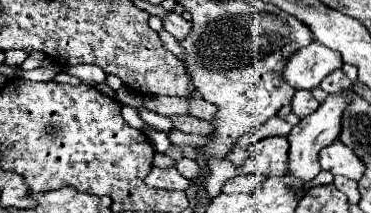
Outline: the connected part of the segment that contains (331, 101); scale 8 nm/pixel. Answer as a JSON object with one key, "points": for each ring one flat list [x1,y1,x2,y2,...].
{"points":[[345,91,333,93,319,105,319,109,311,117,303,117,299,121,299,125,295,125,291,129,291,133,287,137,289,139,289,167,287,167,287,175,297,177,297,179,301,179,305,183,311,183,311,179,315,179,315,175,321,171,317,155,327,143,333,143,339,137,339,133,341,133,341,113,343,113,345,107,347,107]]}

